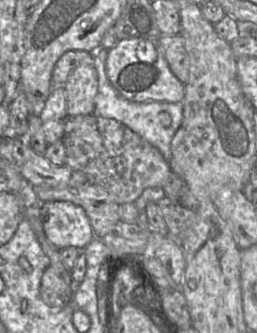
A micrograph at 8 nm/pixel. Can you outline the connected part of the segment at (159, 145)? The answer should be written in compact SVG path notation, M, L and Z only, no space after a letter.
M100 48L94 53L94 67L98 74L98 91L95 97L95 107L93 111L94 116L101 116L105 118L115 119L135 133L140 135L143 139L155 146L163 156L167 159L170 157L171 141L180 127L183 118L182 102L167 103L167 102L147 102L137 103L130 101L123 97L111 84L106 73L106 49Z

